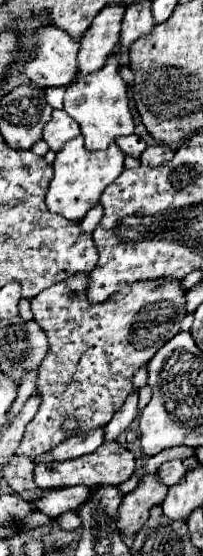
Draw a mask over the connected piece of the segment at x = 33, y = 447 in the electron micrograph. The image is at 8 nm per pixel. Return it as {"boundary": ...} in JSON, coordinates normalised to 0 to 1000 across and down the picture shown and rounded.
{"boundary":[[[360,493],[360,500],[330,500],[320,507],[291,507],[212,522],[192,532],[153,536],[163,576],[232,601],[241,633],[212,655],[192,658],[192,680],[182,680],[182,705],[202,716],[192,737],[172,752],[133,763],[123,788],[103,791],[84,817],[172,824],[212,813],[241,813],[330,784],[350,784],[310,781],[310,773],[291,770],[320,748],[369,748],[389,755],[389,770],[360,781],[379,781],[389,773],[409,777],[517,766],[645,705],[655,698],[645,680],[665,665],[695,662],[714,651],[734,651],[754,637],[892,594],[892,576],[921,568],[911,529],[921,522],[892,514],[882,500],[773,500],[773,504],[655,507],[606,522],[547,529],[517,543],[458,547],[429,536],[429,493]]]}

